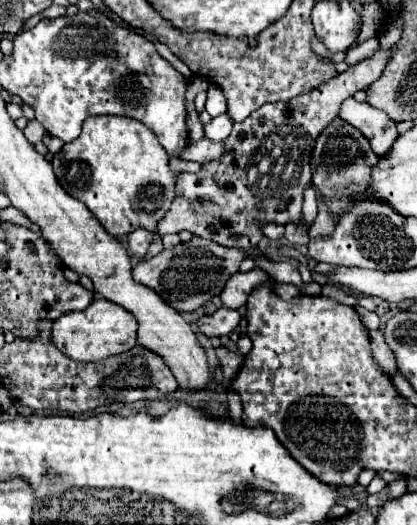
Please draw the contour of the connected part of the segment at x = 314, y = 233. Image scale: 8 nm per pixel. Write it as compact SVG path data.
M322 195L317 197L318 215L314 223L310 226L308 234L311 240L330 236L334 230L334 221L328 212Z

